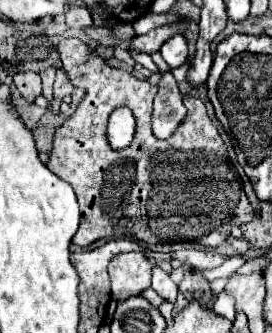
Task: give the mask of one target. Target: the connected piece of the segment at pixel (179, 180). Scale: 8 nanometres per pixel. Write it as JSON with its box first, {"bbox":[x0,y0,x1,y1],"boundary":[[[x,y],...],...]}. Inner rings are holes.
{"bbox":[47,39,253,247],"boundary":[[[65,39],[59,43],[59,55],[63,61],[63,71],[73,87],[85,91],[83,101],[77,111],[57,127],[53,135],[53,149],[47,167],[63,181],[67,181],[81,205],[81,225],[73,237],[73,245],[85,247],[103,237],[119,237],[127,235],[147,245],[161,245],[161,241],[195,241],[205,247],[221,245],[235,225],[243,225],[253,219],[253,205],[249,203],[241,177],[229,161],[227,147],[207,115],[205,103],[199,97],[185,95],[187,119],[175,131],[175,135],[167,141],[157,141],[151,133],[149,113],[153,105],[153,97],[157,93],[157,85],[151,85],[147,79],[137,79],[133,73],[125,69],[111,67],[103,61],[87,43],[79,39]],[[109,101],[115,103],[113,109],[129,107],[135,117],[135,137],[129,147],[113,149],[107,139],[107,119],[109,119]]]}

